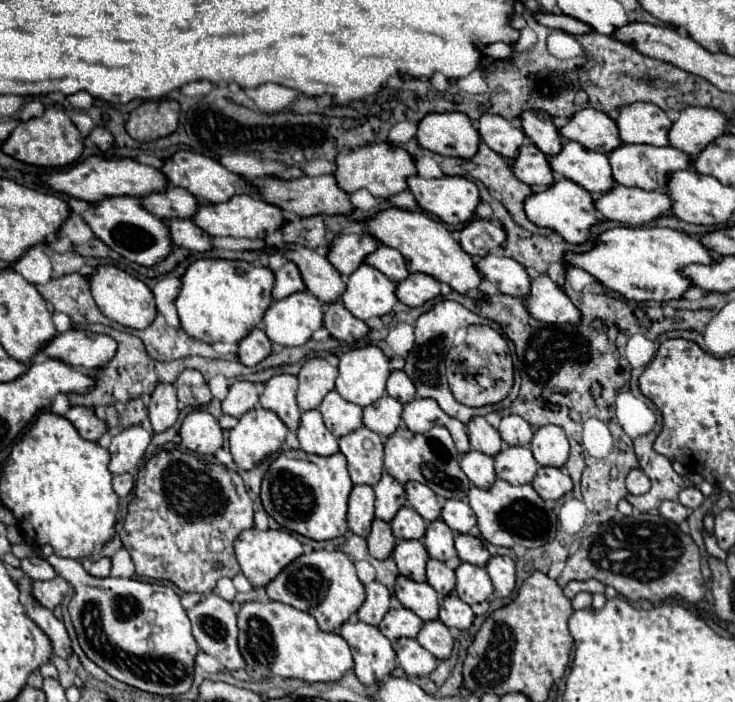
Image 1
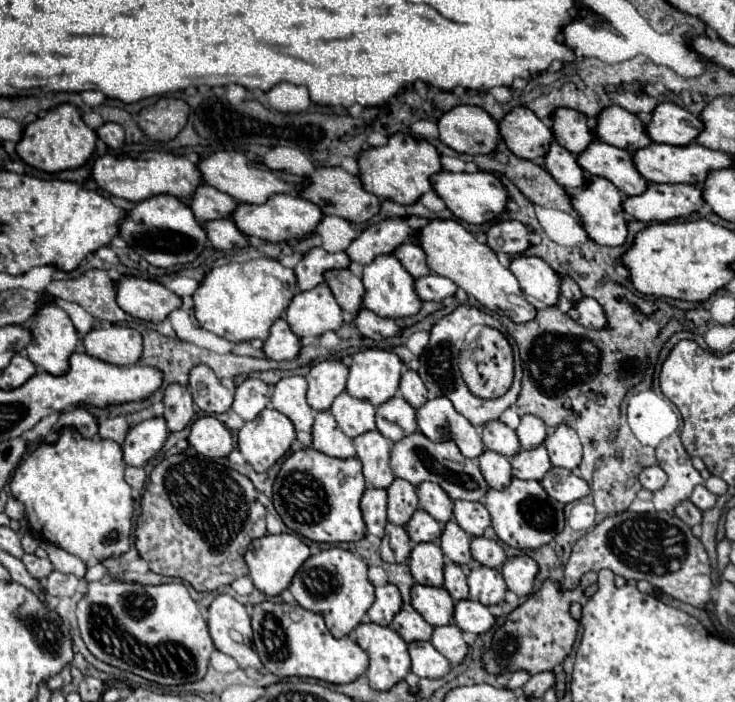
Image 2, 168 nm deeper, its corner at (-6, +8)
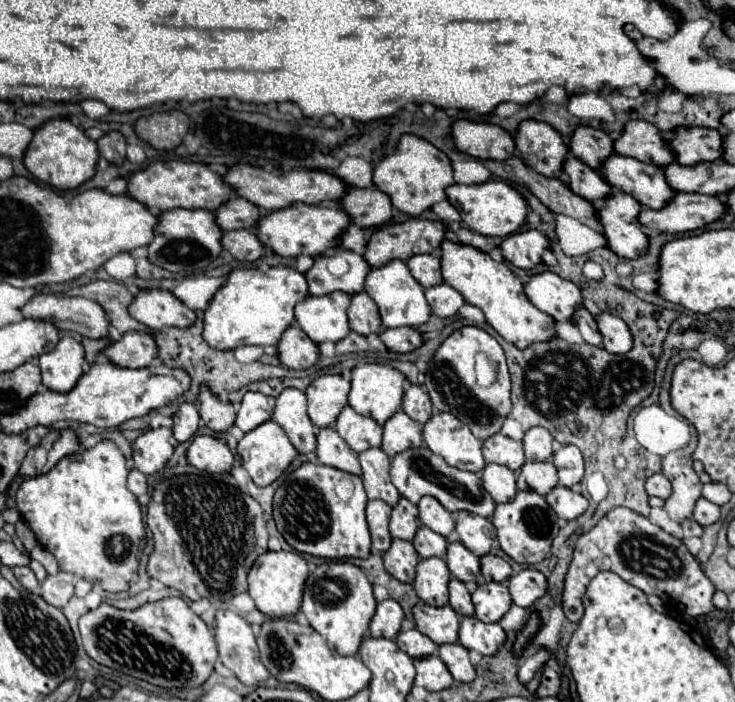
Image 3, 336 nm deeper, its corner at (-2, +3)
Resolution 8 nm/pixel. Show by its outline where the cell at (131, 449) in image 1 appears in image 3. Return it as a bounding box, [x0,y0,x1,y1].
[132,427,174,475]

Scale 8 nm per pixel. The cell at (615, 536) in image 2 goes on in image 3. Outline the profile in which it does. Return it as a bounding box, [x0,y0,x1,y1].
[562,509,716,623]

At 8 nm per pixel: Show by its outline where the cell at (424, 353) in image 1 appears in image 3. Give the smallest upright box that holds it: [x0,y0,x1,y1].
[424,325,512,439]

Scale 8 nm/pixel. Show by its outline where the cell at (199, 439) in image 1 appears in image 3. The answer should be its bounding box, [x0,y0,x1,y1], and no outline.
[186,435,234,473]

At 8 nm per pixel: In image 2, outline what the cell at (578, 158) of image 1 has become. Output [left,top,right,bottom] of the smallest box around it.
[578,140,648,196]

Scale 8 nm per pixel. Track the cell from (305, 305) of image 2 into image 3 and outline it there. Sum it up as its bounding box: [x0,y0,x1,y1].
[294,293,350,341]

